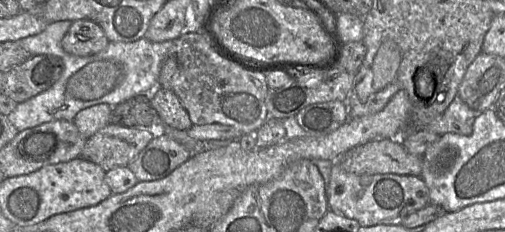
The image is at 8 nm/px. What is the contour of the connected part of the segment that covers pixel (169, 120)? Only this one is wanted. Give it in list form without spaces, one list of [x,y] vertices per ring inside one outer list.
[[[158,86],[150,94],[150,101],[166,126],[187,131],[193,125],[187,111],[171,89]]]

